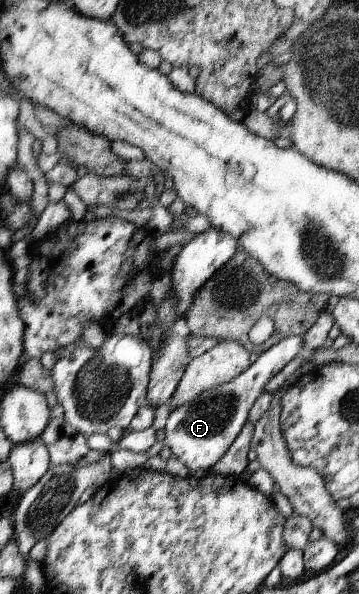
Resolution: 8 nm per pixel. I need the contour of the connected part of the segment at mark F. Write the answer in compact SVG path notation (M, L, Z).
M289 335L268 351L262 352L259 359L237 379L229 381L221 389L205 391L189 406L171 410L164 428L165 440L162 444L191 472L209 469L211 465L215 465L239 438L250 415L249 411L261 397L261 393L265 392L265 385L297 356L303 347L303 335Z

